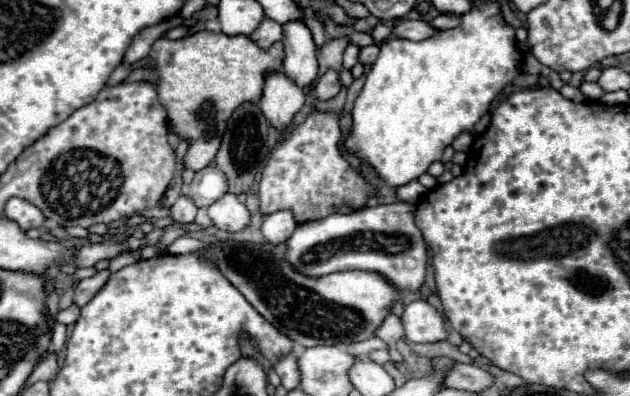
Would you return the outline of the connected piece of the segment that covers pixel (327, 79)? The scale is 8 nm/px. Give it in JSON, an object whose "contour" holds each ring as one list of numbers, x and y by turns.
{"contour":[[329,69,315,85,315,93,323,101,335,97,339,93,339,89,341,89,341,81,339,81,339,71,335,71,335,69]]}

